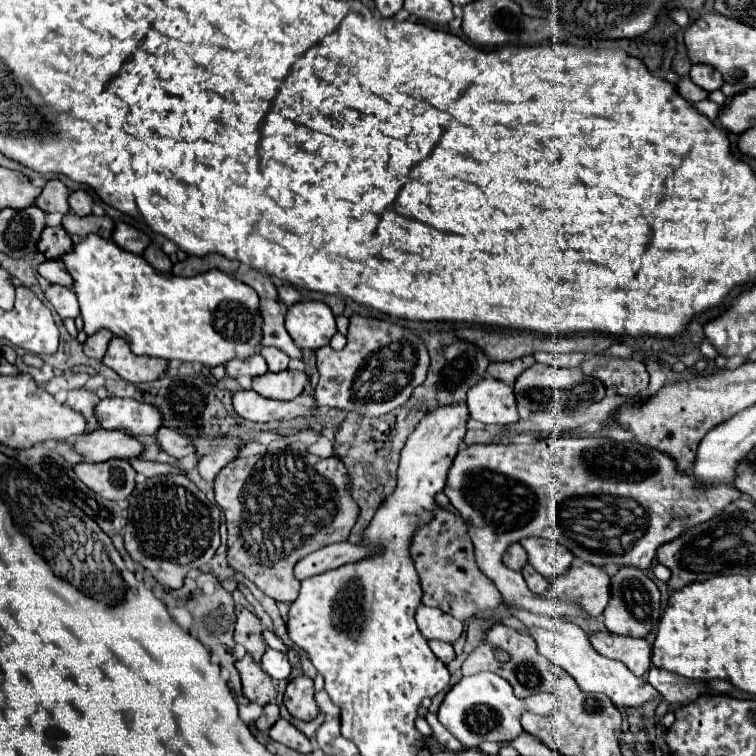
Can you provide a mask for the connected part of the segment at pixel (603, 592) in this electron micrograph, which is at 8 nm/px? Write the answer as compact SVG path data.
M591 563L571 565L551 583L551 593L559 599L579 603L591 617L599 617L609 603L609 575Z

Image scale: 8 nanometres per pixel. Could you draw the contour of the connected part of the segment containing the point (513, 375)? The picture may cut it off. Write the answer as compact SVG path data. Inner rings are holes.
M525 355L525 357L519 357L517 361L503 361L503 363L491 363L489 369L487 369L487 375L491 375L493 379L499 379L507 385L513 385L515 379L525 371L529 369L531 365L535 363L535 359L531 355Z

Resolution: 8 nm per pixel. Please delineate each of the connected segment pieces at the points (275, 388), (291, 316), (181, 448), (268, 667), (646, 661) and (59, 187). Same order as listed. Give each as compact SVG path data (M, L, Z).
M279 371L279 373L265 373L261 377L253 377L253 389L263 397L269 399L295 399L303 393L309 377L305 371Z
M301 301L289 307L285 317L285 329L301 349L319 349L329 345L337 333L335 315L321 301Z
M161 427L155 437L157 437L161 449L165 449L171 457L181 459L181 457L185 457L185 455L189 455L189 453L195 453L195 445L189 441L189 437L181 435L181 433L173 431L173 429Z
M275 649L265 651L265 655L261 659L261 669L275 681L287 679L291 673L291 665L287 661L287 655L283 651L275 651Z
M593 633L589 635L589 641L595 651L605 655L607 659L617 659L625 663L625 667L637 677L643 677L651 667L651 645L643 637L639 639L613 633Z
M51 179L47 181L47 185L43 187L43 193L37 197L35 205L45 211L45 213L69 213L69 189L59 181L59 179Z

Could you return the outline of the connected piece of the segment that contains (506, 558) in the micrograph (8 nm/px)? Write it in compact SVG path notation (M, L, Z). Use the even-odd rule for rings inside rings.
M513 543L507 547L505 555L503 555L503 563L513 569L513 571L519 571L525 563L527 563L527 553L525 549L519 545L519 543Z

